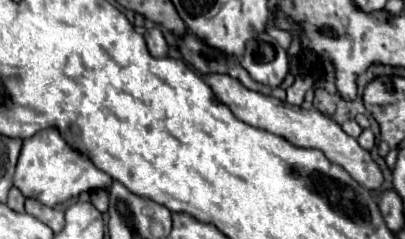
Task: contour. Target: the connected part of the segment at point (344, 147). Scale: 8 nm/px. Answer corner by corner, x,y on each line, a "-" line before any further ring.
204,74
202,78
212,88
216,102
226,104
238,120
242,120
250,126
268,130
272,134
278,134
278,136
286,138
288,142
292,142
294,146
316,148
316,150
324,152
330,162
342,166
358,184
362,184
368,190
376,190
384,182
382,172
376,166
376,162
372,160
370,152
360,148
358,140
348,136
330,116
324,116
318,110
304,110
300,106
288,104
286,100
278,100
274,96
264,96
260,92
248,90
246,86
242,86
236,78
228,76
228,74

